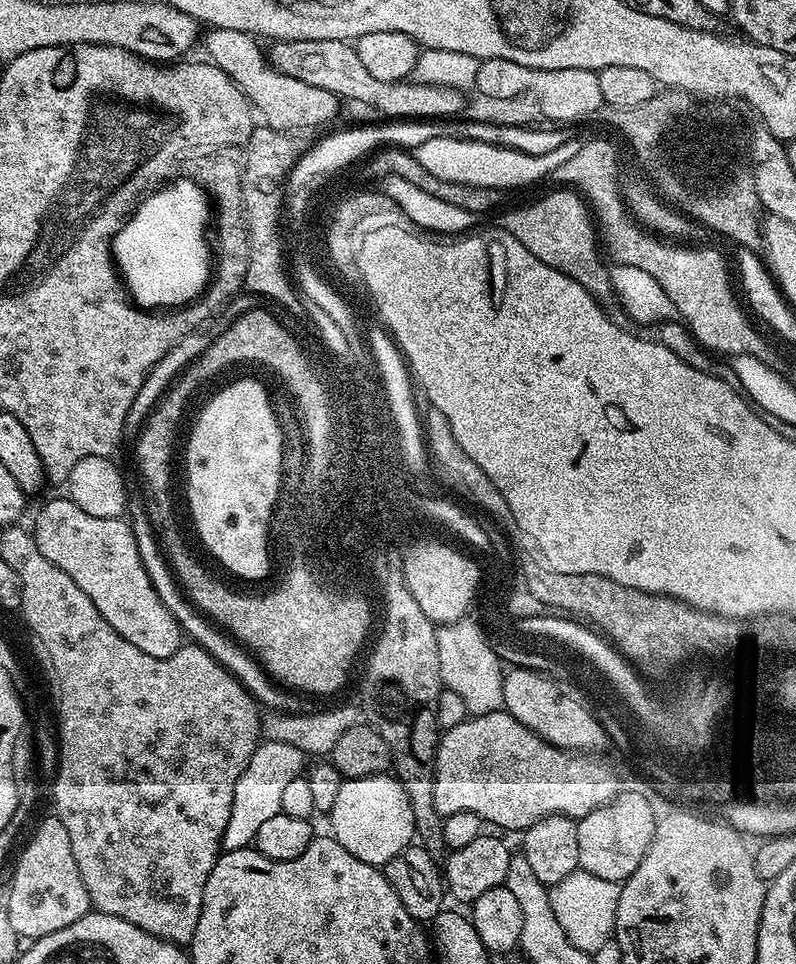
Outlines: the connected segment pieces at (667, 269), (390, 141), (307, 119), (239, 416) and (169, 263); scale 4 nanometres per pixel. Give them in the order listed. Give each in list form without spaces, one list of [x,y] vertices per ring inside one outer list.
[[[587,140],[582,143],[581,150],[569,159],[564,165],[558,166],[554,173],[555,179],[560,179],[561,185],[575,190],[584,197],[598,229],[599,239],[602,241],[602,248],[610,257],[613,265],[634,266],[635,269],[646,270],[646,273],[658,282],[670,298],[670,302],[676,308],[676,316],[689,328],[692,337],[707,348],[713,354],[719,354],[724,358],[733,358],[738,355],[752,355],[760,359],[767,348],[764,342],[769,337],[763,331],[755,328],[748,321],[749,313],[740,309],[736,296],[732,293],[732,284],[728,281],[728,264],[724,256],[716,248],[683,248],[680,244],[667,244],[667,239],[661,238],[654,231],[649,231],[632,215],[631,210],[624,201],[621,192],[622,156],[616,153],[616,148],[608,140]]]
[[[447,118],[447,119],[393,119],[391,122],[380,122],[384,124],[364,124],[361,128],[344,128],[341,132],[332,132],[329,136],[321,135],[311,151],[305,152],[300,160],[297,161],[295,168],[303,176],[313,174],[313,171],[320,170],[325,163],[334,165],[343,165],[348,170],[355,160],[363,161],[372,155],[373,152],[379,152],[381,148],[403,148],[413,150],[430,138],[452,138],[462,140],[473,140],[474,142],[490,143],[498,147],[513,148],[516,151],[522,151],[530,155],[549,154],[556,150],[570,138],[570,132],[564,126],[544,126],[548,128],[523,128],[520,124],[491,124],[488,120],[464,120],[465,118]]]
[[[212,28],[205,31],[202,36],[202,48],[204,44],[205,50],[208,51],[207,59],[221,68],[237,84],[253,109],[259,115],[260,112],[264,115],[263,123],[267,127],[288,132],[304,126],[319,129],[322,124],[330,123],[342,105],[338,97],[330,90],[307,85],[297,78],[277,72],[269,64],[265,49],[260,49],[255,43],[259,44],[247,32],[225,28]]]
[[[242,378],[233,384],[225,386],[221,392],[216,392],[208,400],[208,405],[204,409],[200,408],[198,415],[202,418],[202,474],[194,474],[194,482],[186,482],[186,492],[188,492],[188,508],[192,511],[192,520],[196,523],[196,532],[200,535],[200,540],[204,543],[204,548],[225,568],[228,572],[233,572],[236,576],[241,576],[244,580],[260,580],[268,572],[268,562],[270,564],[270,529],[272,527],[272,516],[276,509],[276,501],[279,493],[276,491],[276,482],[284,475],[284,435],[280,429],[280,423],[276,417],[276,410],[272,407],[272,397],[269,389],[263,383],[252,386],[252,378]]]
[[[177,178],[167,186],[161,186],[154,192],[149,192],[139,204],[136,205],[136,211],[124,221],[124,225],[118,230],[118,234],[112,240],[112,254],[114,263],[122,277],[123,287],[127,295],[141,309],[144,310],[175,310],[181,306],[187,306],[197,299],[203,293],[204,289],[210,283],[210,197],[199,184],[192,180]]]

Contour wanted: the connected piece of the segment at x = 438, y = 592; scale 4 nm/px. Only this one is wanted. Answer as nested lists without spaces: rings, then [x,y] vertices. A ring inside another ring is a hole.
[[[420,540],[412,544],[408,552],[403,553],[404,567],[408,570],[406,586],[414,594],[422,614],[432,619],[437,626],[453,624],[469,615],[468,607],[476,596],[476,588],[481,587],[481,565],[463,556],[456,548],[448,544],[439,544],[436,540]]]

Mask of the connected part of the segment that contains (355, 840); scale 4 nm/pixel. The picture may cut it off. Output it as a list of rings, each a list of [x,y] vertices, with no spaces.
[[[392,774],[344,780],[338,790],[338,798],[334,798],[330,819],[332,819],[330,832],[337,842],[346,850],[350,850],[354,858],[377,866],[388,864],[390,858],[394,858],[404,848],[409,847],[416,836],[414,810],[410,810],[410,798],[406,798],[406,790],[402,790],[400,781]]]

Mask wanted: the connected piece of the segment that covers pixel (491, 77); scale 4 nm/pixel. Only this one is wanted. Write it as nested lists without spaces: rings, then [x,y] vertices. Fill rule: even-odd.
[[[490,58],[480,61],[474,88],[488,100],[516,100],[519,96],[533,96],[534,99],[540,100],[540,112],[548,119],[545,121],[568,126],[571,125],[571,120],[595,117],[600,109],[605,107],[599,76],[599,72],[590,70],[542,70],[518,66],[518,62],[510,62],[510,58]]]

